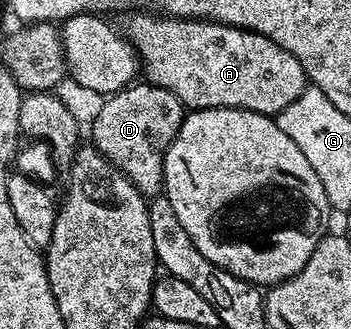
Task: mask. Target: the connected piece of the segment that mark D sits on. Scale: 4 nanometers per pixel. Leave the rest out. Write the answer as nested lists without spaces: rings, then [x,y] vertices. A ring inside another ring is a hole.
[[[147,81],[133,82],[124,90],[116,92],[115,95],[107,96],[101,103],[104,104],[97,109],[96,116],[92,119],[91,146],[99,149],[140,190],[141,195],[145,197],[159,196],[164,189],[166,149],[174,141],[174,137],[182,125],[186,114],[184,104],[178,101],[178,97],[174,93],[170,93],[170,89],[162,89]]]

